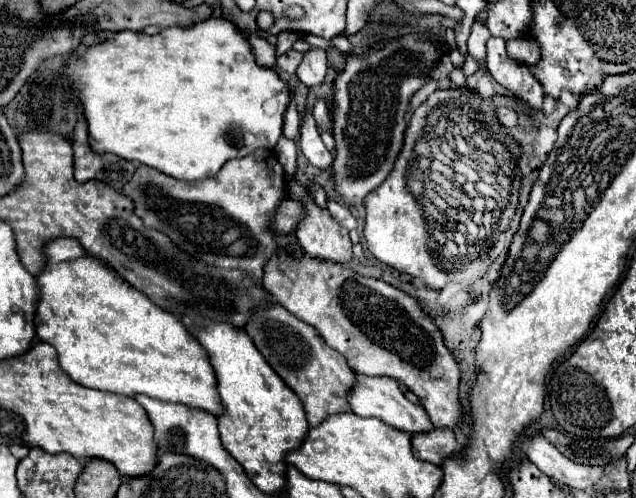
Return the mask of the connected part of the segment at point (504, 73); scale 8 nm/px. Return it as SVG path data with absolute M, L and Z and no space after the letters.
M490 37L488 43L488 71L492 77L506 87L514 97L524 101L528 107L542 111L542 99L544 91L540 83L534 79L534 75L528 71L524 63L512 61L506 55L506 41L500 37Z

